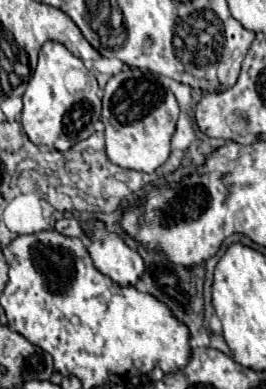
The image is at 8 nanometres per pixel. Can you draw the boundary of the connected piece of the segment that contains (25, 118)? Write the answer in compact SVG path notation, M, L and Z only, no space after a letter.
M57 42L43 44L39 52L39 64L31 74L31 80L22 96L22 101L21 123L25 128L25 134L29 136L33 144L47 150L67 152L77 142L87 140L95 132L95 122L101 120L101 98L99 98L99 86L93 72L87 70L79 58L75 58L63 44L57 44Z

